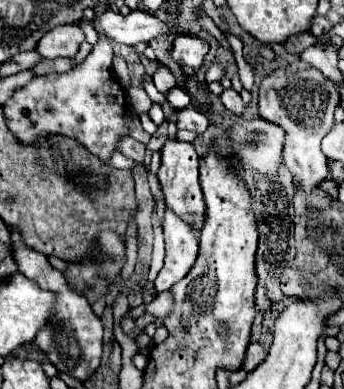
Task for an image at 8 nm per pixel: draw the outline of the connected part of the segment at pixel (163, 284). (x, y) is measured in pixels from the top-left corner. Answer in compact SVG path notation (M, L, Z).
M165 211L163 235L167 255L163 269L155 279L157 293L169 291L177 281L181 281L191 271L191 265L195 265L199 249L199 241L191 235L191 227L183 225L183 221L171 211Z

